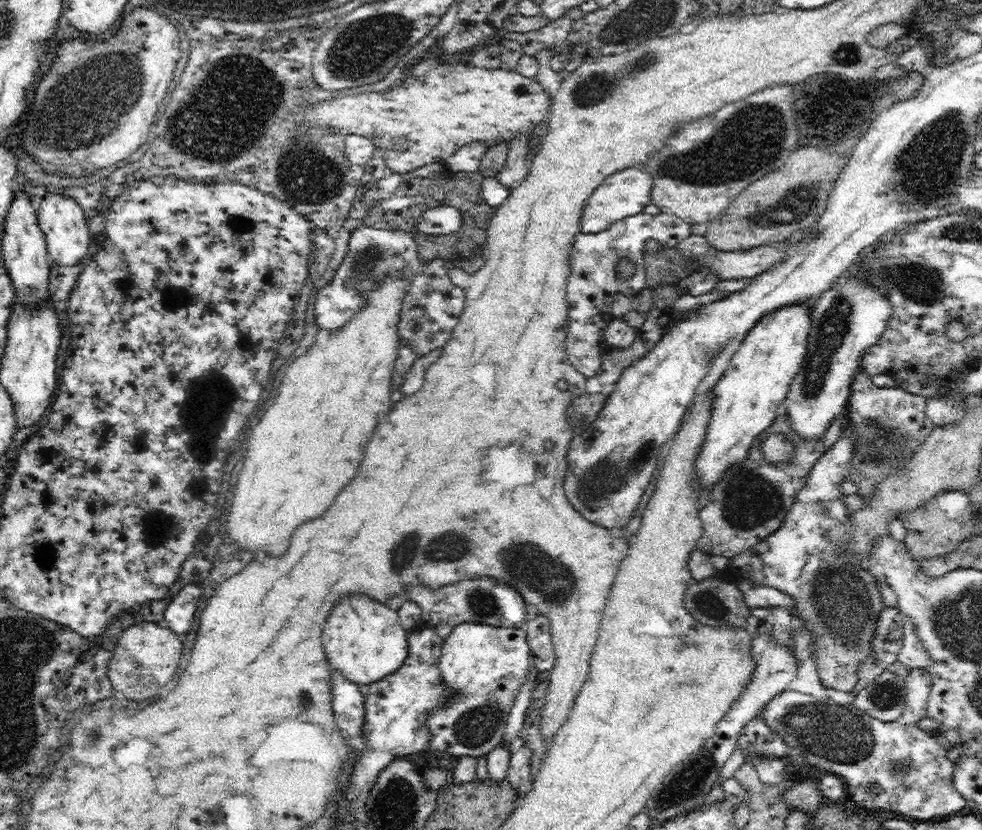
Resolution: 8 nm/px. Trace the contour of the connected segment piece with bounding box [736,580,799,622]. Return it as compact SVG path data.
M748 580L738 582L736 586L743 592L745 603L750 609L779 606L787 609L792 614L794 622L799 620L799 616L795 616L796 608L793 600L780 590L768 586L753 586L753 583Z

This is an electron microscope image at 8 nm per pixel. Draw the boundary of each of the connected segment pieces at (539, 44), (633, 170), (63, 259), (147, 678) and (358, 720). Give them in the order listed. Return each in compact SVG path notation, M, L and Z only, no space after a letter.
M567 15L561 16L556 20L549 22L546 26L539 30L531 30L530 32L507 32L504 27L498 30L500 40L510 38L518 41L522 45L526 55L536 56L537 52L549 49L552 45L558 45L560 49L567 51L565 46L567 34L572 26L572 19Z
M643 163L610 174L586 201L581 214L581 232L596 234L623 218L638 214L651 202L652 187L652 175L643 167Z
M45 191L43 199L37 204L37 221L46 237L48 258L51 263L69 267L78 264L88 250L90 234L82 207L74 198L58 193Z
M140 622L134 626L124 626L124 634L120 636L116 650L112 654L108 676L112 686L126 694L130 700L148 700L174 678L178 670L178 662L182 658L182 642L170 628L160 628L154 622Z
M332 672L331 691L336 724L340 730L346 730L348 736L363 735L365 721L365 694L355 682L349 681L341 672Z

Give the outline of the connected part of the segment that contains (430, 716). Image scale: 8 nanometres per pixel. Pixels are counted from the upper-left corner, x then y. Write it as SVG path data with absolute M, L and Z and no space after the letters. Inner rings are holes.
M462 622L444 638L439 660L439 671L443 684L453 694L443 707L427 714L427 729L431 739L429 750L449 752L461 756L486 757L503 742L511 706L516 698L516 690L524 684L524 678L531 669L531 650L524 629L490 626L479 622Z

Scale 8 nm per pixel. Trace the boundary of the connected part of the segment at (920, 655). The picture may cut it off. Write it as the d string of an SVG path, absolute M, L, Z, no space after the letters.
M903 615L903 645L897 654L896 664L906 665L910 670L914 668L926 669L932 664L926 649L917 637L914 621Z

